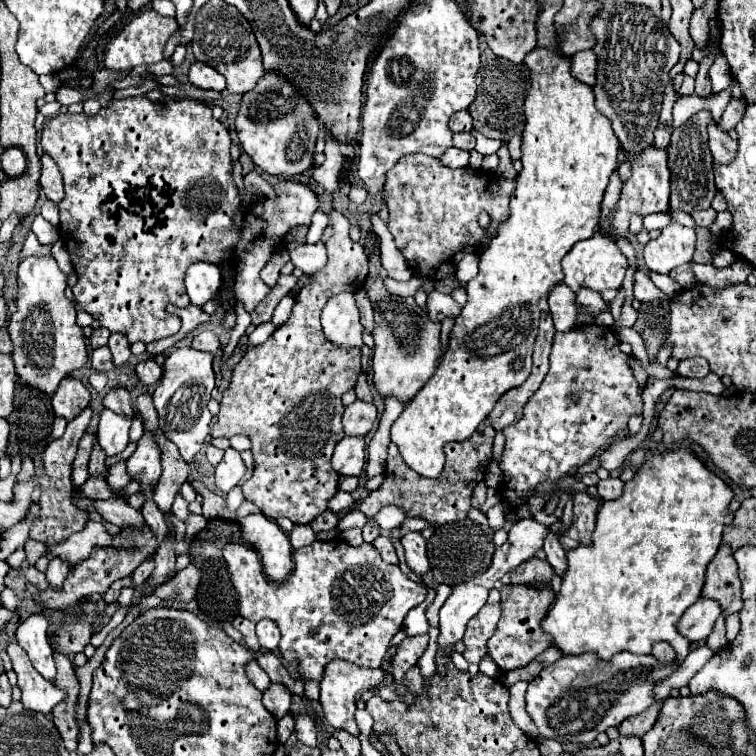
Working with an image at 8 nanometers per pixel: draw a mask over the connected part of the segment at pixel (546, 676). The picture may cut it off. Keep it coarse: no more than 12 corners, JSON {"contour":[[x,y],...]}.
{"contour":[[565,655],[527,689],[543,737],[591,745],[677,669]]}

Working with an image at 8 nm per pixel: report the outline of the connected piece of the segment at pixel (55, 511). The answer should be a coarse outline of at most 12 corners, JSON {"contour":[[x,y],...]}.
{"contour":[[87,407],[53,439],[39,477],[31,539],[55,545],[87,523],[71,503],[71,465],[91,421]]}

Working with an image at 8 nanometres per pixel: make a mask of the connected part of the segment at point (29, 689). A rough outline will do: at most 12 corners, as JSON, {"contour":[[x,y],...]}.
{"contour":[[11,641],[7,653],[21,687],[21,703],[45,715],[67,699],[43,679],[27,653]]}

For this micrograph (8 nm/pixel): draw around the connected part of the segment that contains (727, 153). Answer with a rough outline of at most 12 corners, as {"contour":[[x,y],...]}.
{"contour":[[707,125],[709,149],[717,165],[731,163],[737,153],[737,141]]}

